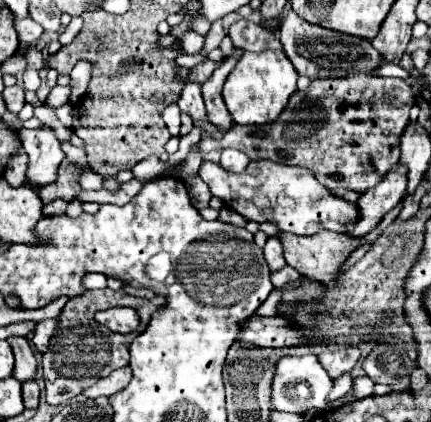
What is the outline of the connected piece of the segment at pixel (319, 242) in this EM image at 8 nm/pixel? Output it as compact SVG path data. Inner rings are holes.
M399 202L397 206L388 212L382 219L381 223L372 230L372 234L366 234L364 238L348 238L348 234L336 234L330 230L322 230L320 234L314 236L296 236L296 234L284 234L280 238L282 246L284 246L284 258L286 264L296 268L302 276L314 278L318 282L324 282L324 286L336 286L338 278L340 278L340 268L344 266L344 262L350 258L350 254L360 248L362 244L374 244L374 240L382 234L382 230L392 224L403 208L403 202Z

